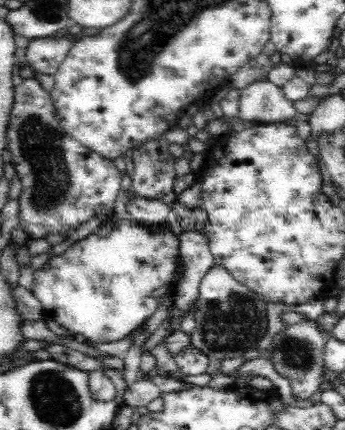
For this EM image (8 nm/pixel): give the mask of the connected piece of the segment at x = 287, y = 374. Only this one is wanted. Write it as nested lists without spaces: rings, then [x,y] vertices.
[[[303,319],[292,324],[284,323],[271,337],[268,358],[275,372],[290,381],[292,393],[298,398],[312,397],[320,390],[324,378],[326,342],[327,339],[316,319]]]

